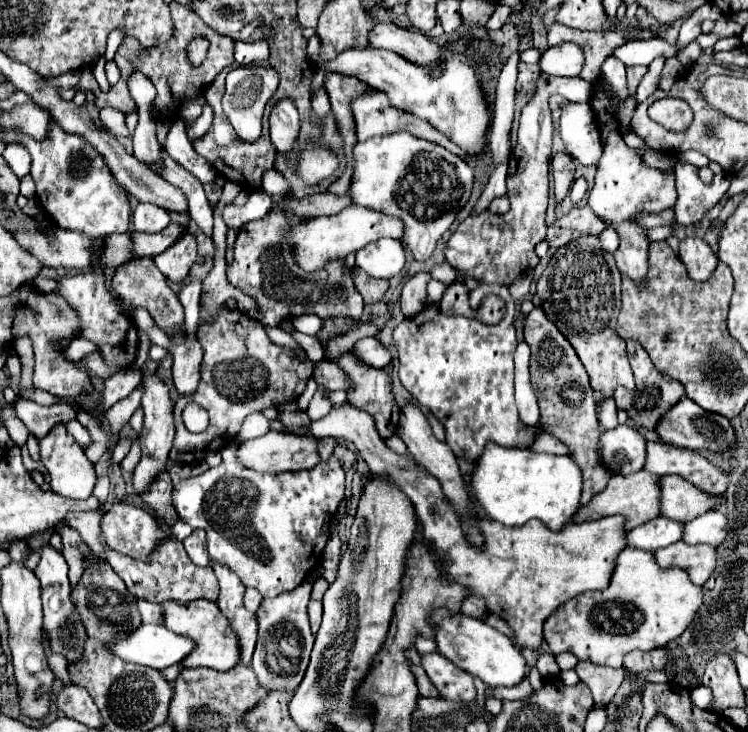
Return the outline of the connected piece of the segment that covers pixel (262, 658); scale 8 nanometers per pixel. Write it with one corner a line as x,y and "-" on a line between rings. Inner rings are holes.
303,582
297,590
281,594
277,598
265,598
257,610
259,616
259,640
253,654
253,670
267,690
295,690
307,670
315,636
309,628
307,604
311,598
313,582

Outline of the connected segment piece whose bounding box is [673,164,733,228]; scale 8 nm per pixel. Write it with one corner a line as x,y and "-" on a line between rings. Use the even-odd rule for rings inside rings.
675,164
677,176
677,202
673,206
677,226
695,226
703,216
723,198
731,184
731,174
723,172
713,178
711,184
703,184
697,176
697,168
691,164

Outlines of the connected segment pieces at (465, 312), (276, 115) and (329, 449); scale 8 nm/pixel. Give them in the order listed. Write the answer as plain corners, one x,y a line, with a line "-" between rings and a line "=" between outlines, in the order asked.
455,282
453,286
449,286
445,290
445,296
441,300
439,310
445,316
467,316
467,318
473,318
473,310
469,306
469,290
467,290
467,286
461,284
461,282
=
281,98
279,102
275,102
275,106
271,108
269,124
271,124
273,146
281,154
291,152
299,136
299,114
291,98
=
335,438
319,439
319,456
324,462
326,462
330,455
333,453
335,443

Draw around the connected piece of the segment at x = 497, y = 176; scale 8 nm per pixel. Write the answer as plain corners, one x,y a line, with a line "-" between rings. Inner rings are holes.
502,162
495,168
495,172
493,172
491,178
489,178
489,184
485,186
485,190
483,190
481,198
477,200
477,204
475,204
475,208
473,208
471,214
479,214
479,212
487,210
487,206
489,206
489,202
491,202
493,198
505,196
505,194
507,194
507,170
508,162

